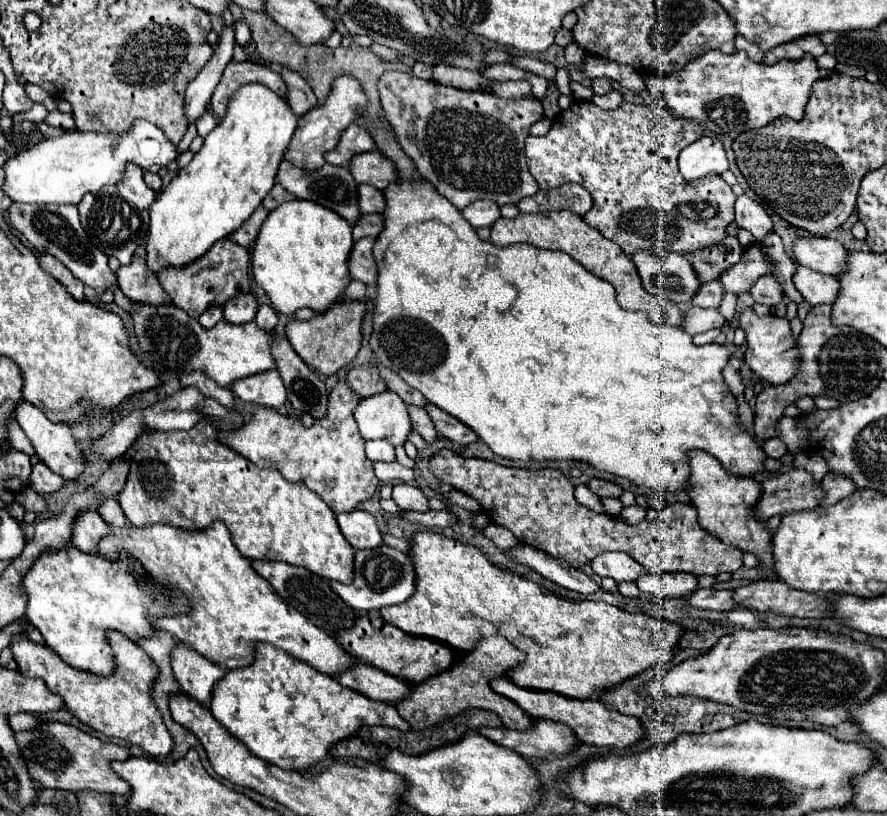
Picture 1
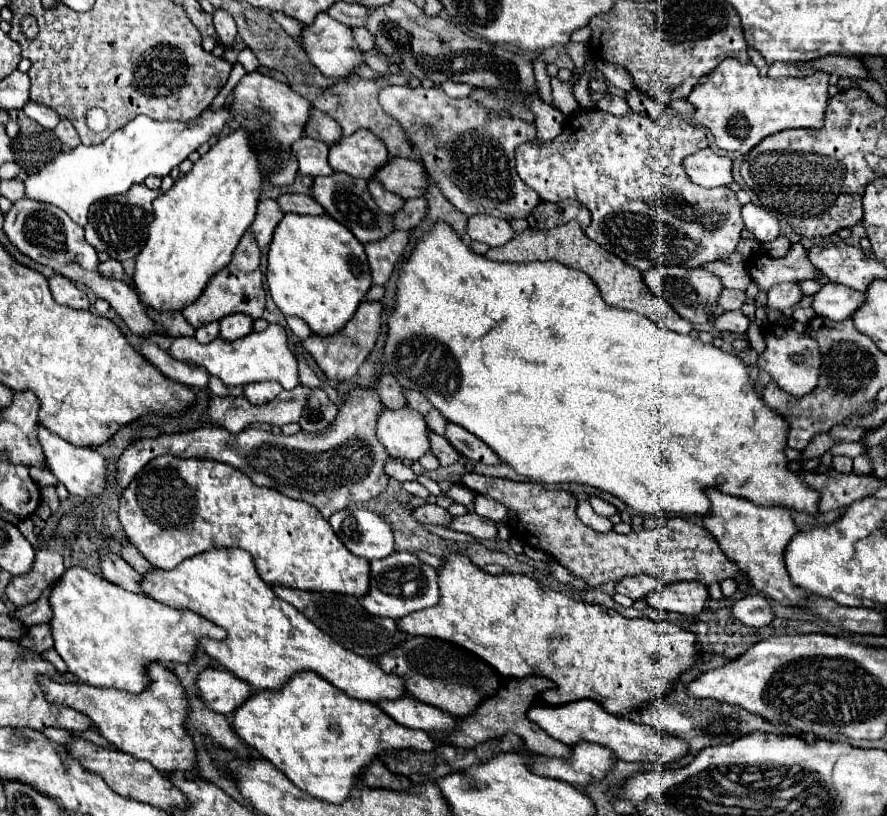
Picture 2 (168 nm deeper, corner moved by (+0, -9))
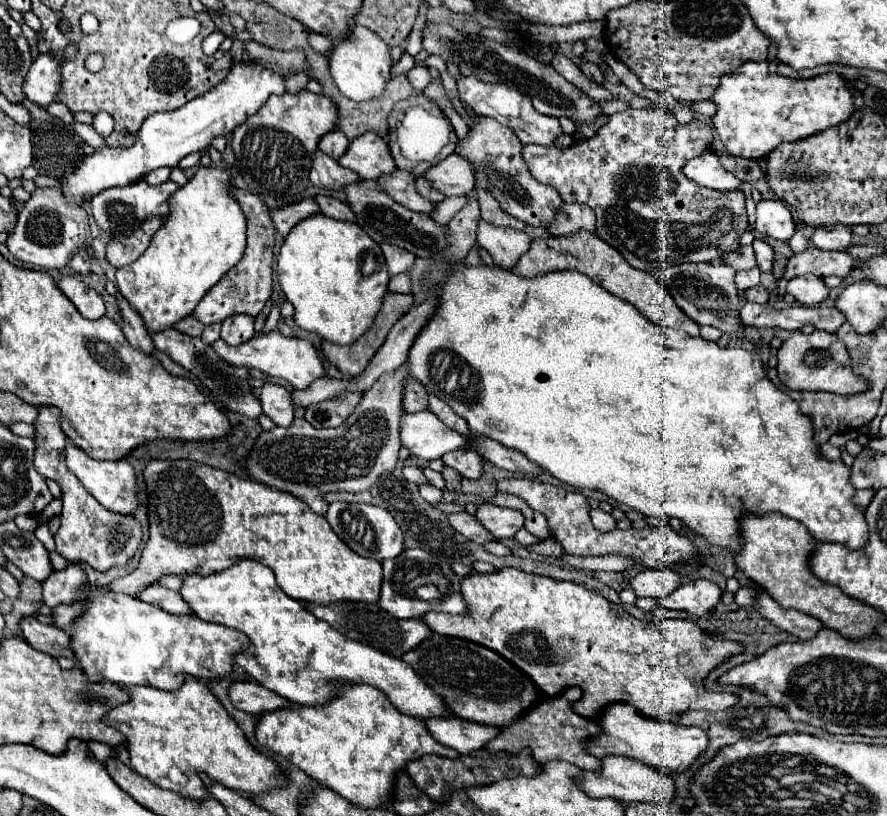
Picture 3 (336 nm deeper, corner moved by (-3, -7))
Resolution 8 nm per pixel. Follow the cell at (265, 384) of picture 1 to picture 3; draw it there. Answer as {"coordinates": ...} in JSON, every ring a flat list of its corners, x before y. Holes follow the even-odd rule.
{"coordinates":[[266,383,260,391,260,403,264,415,268,415,278,427,288,427,294,419,294,405,290,391,276,383]]}

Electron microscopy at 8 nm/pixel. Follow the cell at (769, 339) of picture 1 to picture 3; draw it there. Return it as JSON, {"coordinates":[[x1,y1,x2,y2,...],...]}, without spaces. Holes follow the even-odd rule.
{"coordinates":[[794,331,788,341,778,349,778,377,792,391,830,391,838,395,862,393,868,389,868,381,858,377,850,365,850,353,846,345,828,331,814,331,804,335,802,331]]}

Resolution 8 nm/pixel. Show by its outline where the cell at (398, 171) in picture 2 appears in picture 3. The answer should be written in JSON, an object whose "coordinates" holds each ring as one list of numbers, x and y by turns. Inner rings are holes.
{"coordinates":[[458,153,442,159,438,165,434,165,434,169,428,169,424,177,428,177,430,183,448,197,470,195,476,185,474,165,470,165,470,161]]}

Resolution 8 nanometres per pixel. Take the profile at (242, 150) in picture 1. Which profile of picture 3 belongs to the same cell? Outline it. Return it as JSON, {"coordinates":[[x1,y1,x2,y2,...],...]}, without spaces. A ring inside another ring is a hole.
{"coordinates":[[200,167,198,173,174,193,166,223,154,233,148,249,130,265,116,269,118,291,140,313,148,331,170,329,176,321,192,315,202,297,240,261,246,247,246,219,242,207,228,193,230,173,226,169]]}

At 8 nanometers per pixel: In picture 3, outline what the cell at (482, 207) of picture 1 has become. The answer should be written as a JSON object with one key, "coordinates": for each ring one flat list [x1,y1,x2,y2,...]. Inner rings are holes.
{"coordinates":[[480,221,478,227,478,243,488,249,494,259,494,267,512,269,518,259,530,249,532,239,524,231,494,227,486,221]]}

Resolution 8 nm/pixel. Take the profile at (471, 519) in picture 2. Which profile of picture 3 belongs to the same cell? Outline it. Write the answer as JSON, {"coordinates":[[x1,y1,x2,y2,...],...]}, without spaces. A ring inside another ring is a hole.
{"coordinates":[[486,501,484,505,478,507,476,513,478,521,482,521,482,525,486,525,486,529,490,529,490,533,494,533,498,539,508,539,514,537,518,529,524,527,524,517,520,511,516,509,508,509,508,507,498,507,490,501]]}

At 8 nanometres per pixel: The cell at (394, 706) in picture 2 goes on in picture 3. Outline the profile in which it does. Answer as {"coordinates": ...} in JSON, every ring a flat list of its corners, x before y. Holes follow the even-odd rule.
{"coordinates":[[434,717,426,719,426,725,434,739,438,739,442,745,456,749,460,755,470,755,478,749,482,749,488,741,498,737,500,729,490,725,476,725,472,721,464,721,460,717]]}

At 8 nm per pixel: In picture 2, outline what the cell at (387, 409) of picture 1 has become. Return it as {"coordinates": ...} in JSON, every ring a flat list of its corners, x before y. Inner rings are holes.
{"coordinates":[[411,407,383,409,377,417,377,439,391,457,417,461,429,451,427,425]]}

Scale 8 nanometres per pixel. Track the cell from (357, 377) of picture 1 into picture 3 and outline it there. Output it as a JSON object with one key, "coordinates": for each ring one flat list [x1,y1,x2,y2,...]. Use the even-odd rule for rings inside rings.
{"coordinates":[[408,379,406,393,404,393,404,411,416,413,416,411,424,411,426,407,428,407,426,387,416,379]]}

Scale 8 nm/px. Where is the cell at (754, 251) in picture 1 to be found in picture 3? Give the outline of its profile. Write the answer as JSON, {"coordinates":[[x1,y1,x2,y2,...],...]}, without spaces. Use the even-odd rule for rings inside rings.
{"coordinates":[[808,247,806,251,794,253,788,259,784,277,794,279,806,273,814,273,820,277,826,277,826,275,848,277,848,273,854,267,856,267,856,261,844,251,820,251,816,247]]}

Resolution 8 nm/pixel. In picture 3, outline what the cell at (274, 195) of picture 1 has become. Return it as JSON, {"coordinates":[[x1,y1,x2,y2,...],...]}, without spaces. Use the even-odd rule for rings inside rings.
{"coordinates":[[318,195,314,197,320,205,320,211,332,219,342,219,342,221,354,221,354,213,350,209,348,203,336,199,336,197,326,197,326,195]]}

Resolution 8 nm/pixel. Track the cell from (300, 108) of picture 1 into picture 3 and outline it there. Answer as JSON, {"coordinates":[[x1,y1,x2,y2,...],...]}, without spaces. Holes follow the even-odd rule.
{"coordinates":[[334,129,334,131,330,131,330,133,326,133,322,139,320,139,320,145,318,145,318,149,322,151,322,153,326,153,326,155,330,155,334,161,338,161,344,153,346,153,346,149,348,149,348,139,346,139,346,135,342,133,342,131,338,131,338,129]]}

